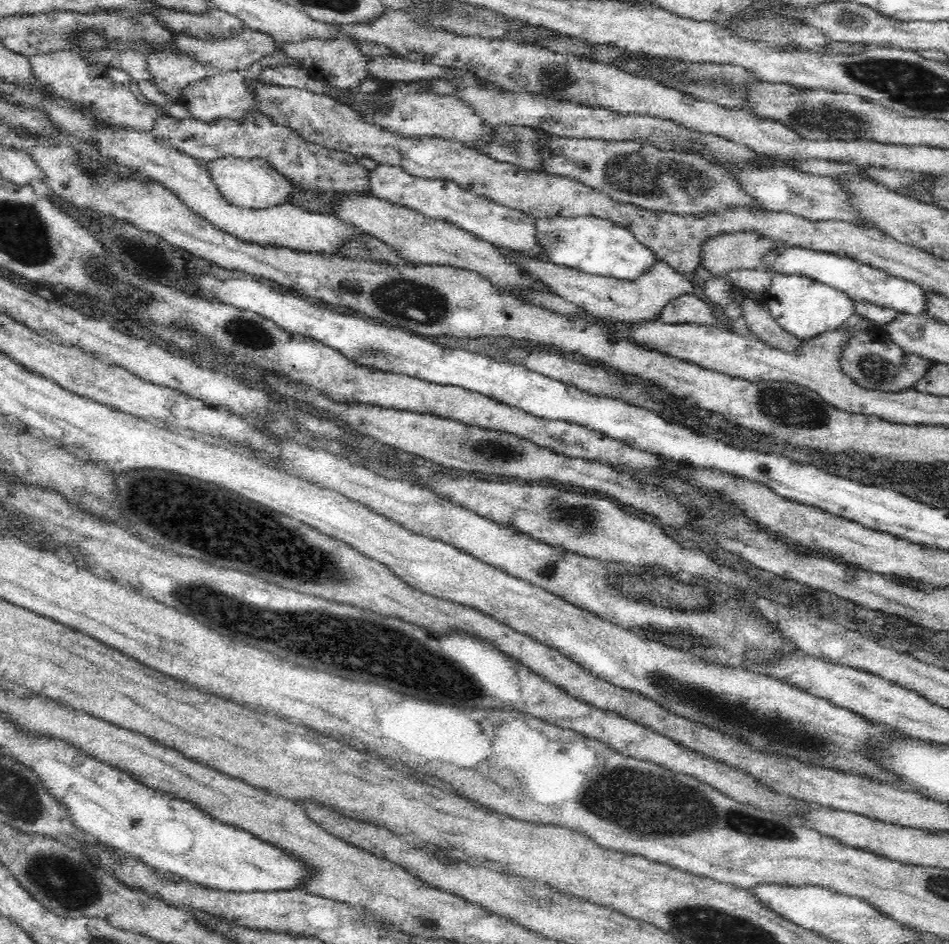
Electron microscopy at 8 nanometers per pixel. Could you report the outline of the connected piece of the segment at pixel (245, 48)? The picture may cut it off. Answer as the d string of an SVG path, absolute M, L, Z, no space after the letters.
M248 28L234 33L231 37L227 37L223 44L200 44L195 41L195 38L187 36L186 33L180 33L179 36L177 34L177 37L174 39L174 45L179 52L191 56L211 73L227 73L251 68L252 64L258 62L262 56L272 54L272 52L278 49L275 43L274 38L270 34L252 31Z

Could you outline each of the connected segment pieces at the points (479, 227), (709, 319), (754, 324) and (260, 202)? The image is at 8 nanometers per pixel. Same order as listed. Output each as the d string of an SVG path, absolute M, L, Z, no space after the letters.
M378 164L368 172L368 193L376 198L394 204L416 209L434 219L448 220L460 228L474 233L482 240L506 249L526 255L528 258L551 262L550 249L539 243L538 222L531 213L510 208L490 200L479 193L471 192L455 180L444 180L442 177L414 176L400 165Z
M693 293L680 295L672 300L659 316L666 324L699 324L704 327L728 328L724 326L722 318L714 314L714 310Z
M730 285L728 290L732 303L740 307L740 314L757 338L766 344L775 345L776 348L794 349L801 339L788 332L776 322L769 311L766 296L762 293Z
M218 157L213 161L204 161L211 175L219 185L223 195L230 204L239 207L264 209L278 204L286 204L292 190L302 189L292 185L286 177L269 163L262 159L243 159L238 157Z

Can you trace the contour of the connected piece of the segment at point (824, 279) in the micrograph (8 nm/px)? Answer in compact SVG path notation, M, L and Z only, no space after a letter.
M788 247L786 251L776 251L775 255L768 255L764 269L772 273L803 274L822 284L828 284L832 288L844 291L851 299L867 300L878 306L893 308L900 312L917 314L925 312L924 295L921 294L921 286L908 280L896 278L888 273L874 268L868 264L862 264L856 259L835 255L831 252L816 252L802 247Z

